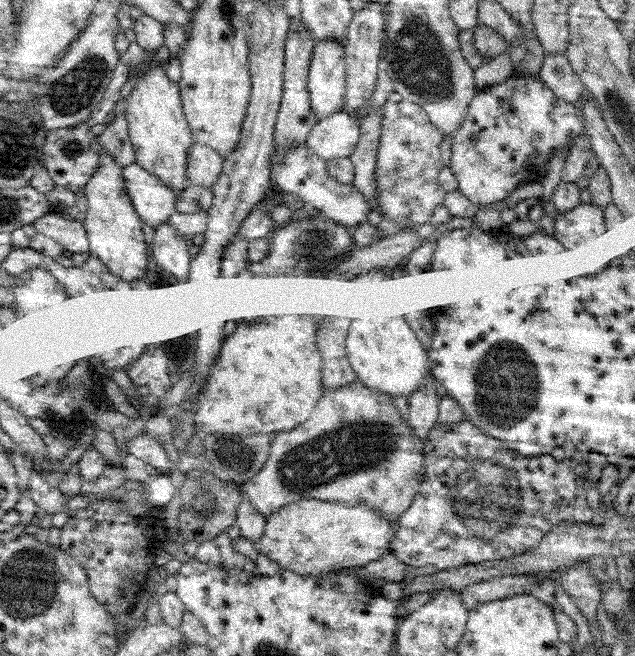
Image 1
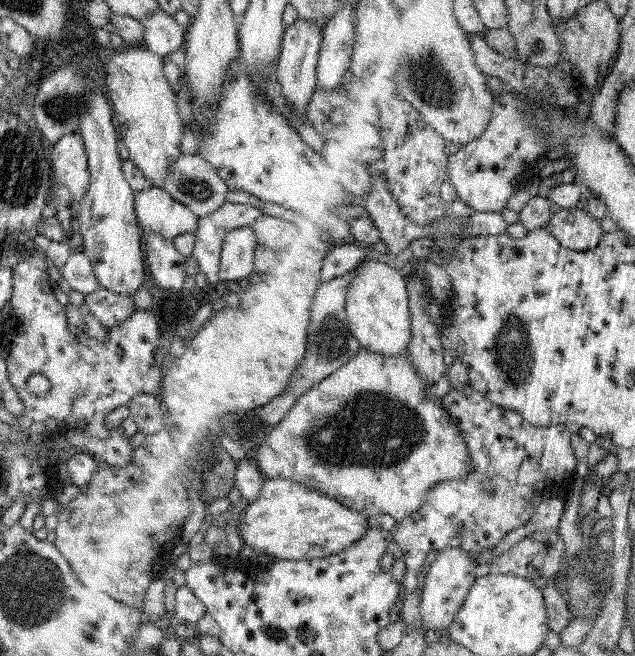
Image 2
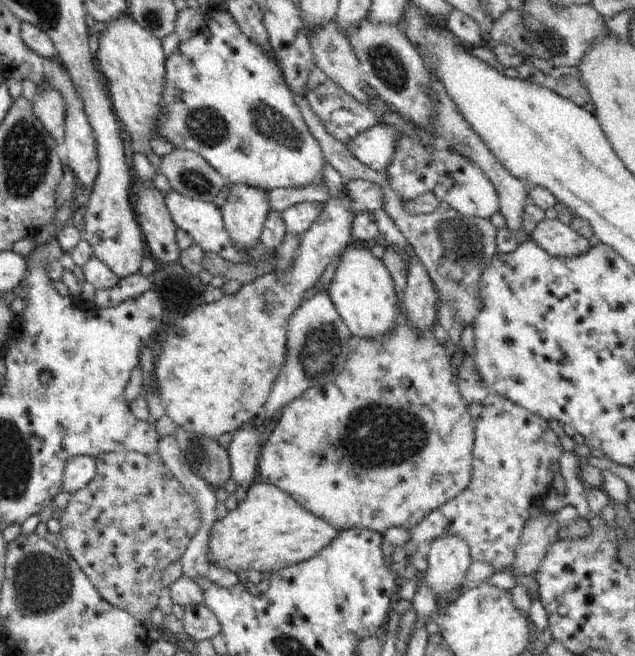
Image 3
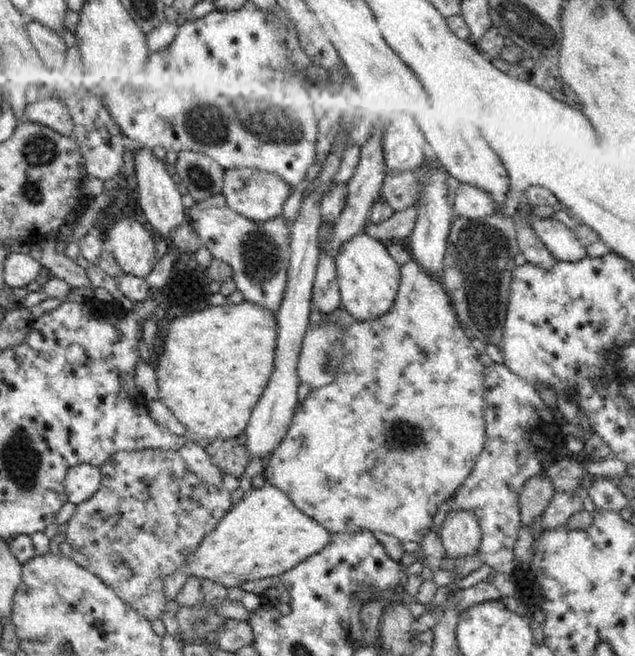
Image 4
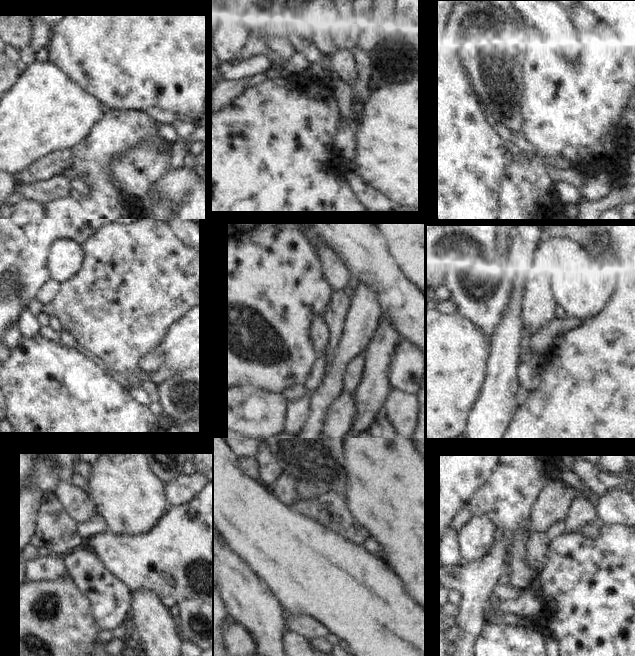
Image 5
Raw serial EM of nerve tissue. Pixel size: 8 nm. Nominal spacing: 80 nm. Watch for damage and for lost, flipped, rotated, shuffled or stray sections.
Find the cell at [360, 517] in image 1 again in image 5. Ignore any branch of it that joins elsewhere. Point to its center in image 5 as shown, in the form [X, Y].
[45, 112]

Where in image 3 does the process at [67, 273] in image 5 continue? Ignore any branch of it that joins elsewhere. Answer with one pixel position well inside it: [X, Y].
[78, 472]

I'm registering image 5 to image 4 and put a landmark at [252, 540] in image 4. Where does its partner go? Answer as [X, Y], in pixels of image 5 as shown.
[34, 117]

